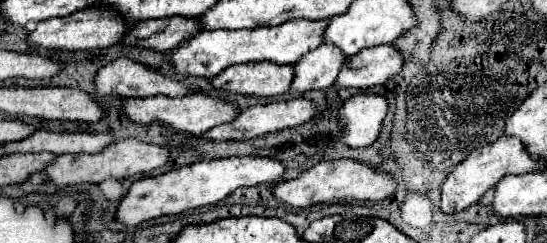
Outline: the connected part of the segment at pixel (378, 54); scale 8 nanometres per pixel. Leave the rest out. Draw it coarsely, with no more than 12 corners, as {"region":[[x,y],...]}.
{"region":[[394,46],[348,56],[336,86],[382,86],[402,68]]}

